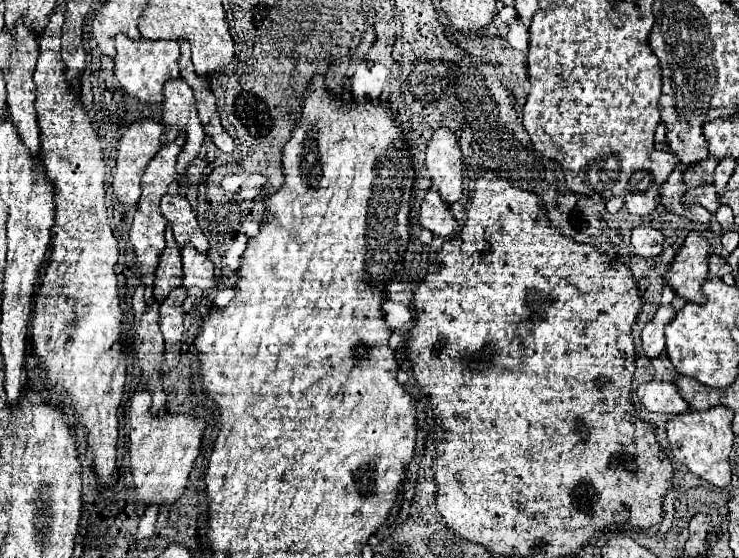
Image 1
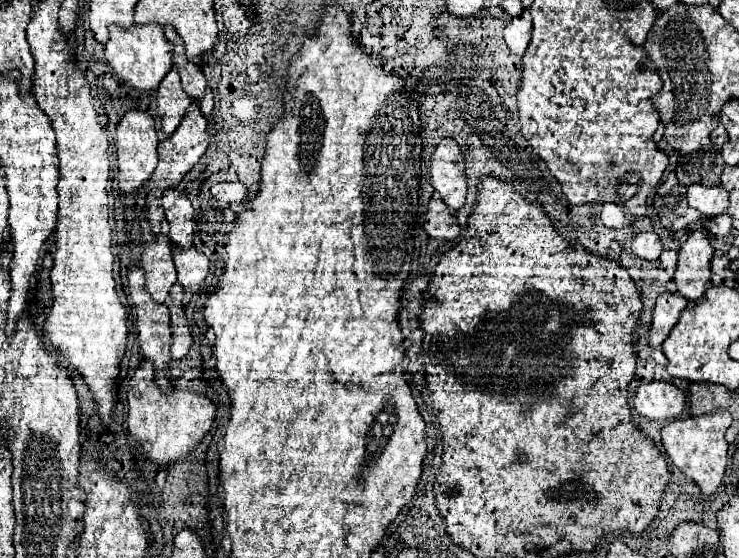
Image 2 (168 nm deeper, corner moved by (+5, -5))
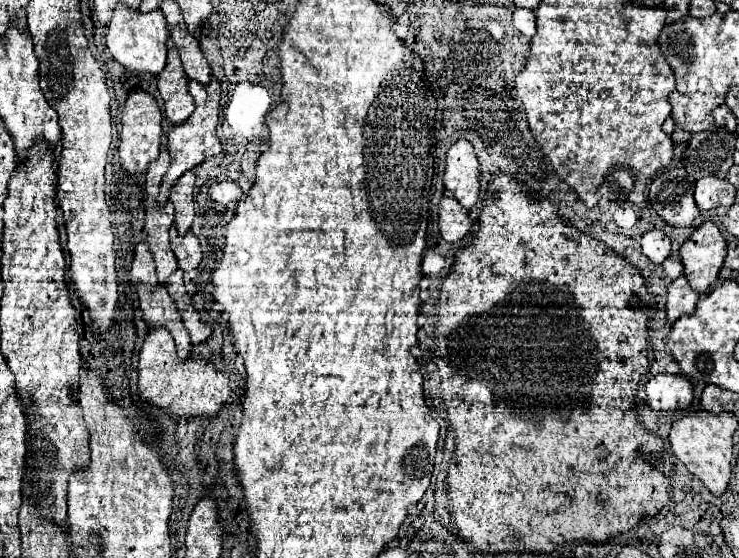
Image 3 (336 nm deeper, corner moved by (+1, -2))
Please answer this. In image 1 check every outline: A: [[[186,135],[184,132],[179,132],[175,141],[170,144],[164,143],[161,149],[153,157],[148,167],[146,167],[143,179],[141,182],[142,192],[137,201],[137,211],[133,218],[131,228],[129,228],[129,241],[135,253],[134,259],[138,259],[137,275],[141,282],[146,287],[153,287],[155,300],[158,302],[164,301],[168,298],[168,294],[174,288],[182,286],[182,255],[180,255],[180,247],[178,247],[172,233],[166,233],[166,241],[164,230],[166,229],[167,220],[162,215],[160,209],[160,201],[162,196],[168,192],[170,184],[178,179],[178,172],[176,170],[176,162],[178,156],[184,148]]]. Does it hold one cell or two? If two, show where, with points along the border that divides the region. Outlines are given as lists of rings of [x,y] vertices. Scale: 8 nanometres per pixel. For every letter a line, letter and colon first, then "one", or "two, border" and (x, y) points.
A: two, border (165, 241), (154, 269), (153, 286)

